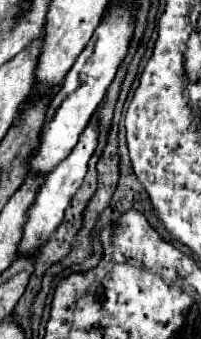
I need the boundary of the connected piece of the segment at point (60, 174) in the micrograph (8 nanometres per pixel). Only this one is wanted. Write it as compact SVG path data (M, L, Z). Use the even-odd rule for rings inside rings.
M90 122L84 128L84 132L80 134L80 140L72 148L72 152L62 160L62 164L58 164L52 170L52 174L46 176L46 182L40 188L34 206L28 210L28 222L24 226L24 236L22 236L22 242L18 246L18 254L26 254L26 252L32 252L32 250L38 250L42 244L46 244L46 240L52 236L52 232L56 232L56 228L60 226L60 222L64 218L64 210L70 204L70 198L80 188L80 184L82 184L84 176L86 176L88 160L92 158L96 146L98 146L98 124Z

